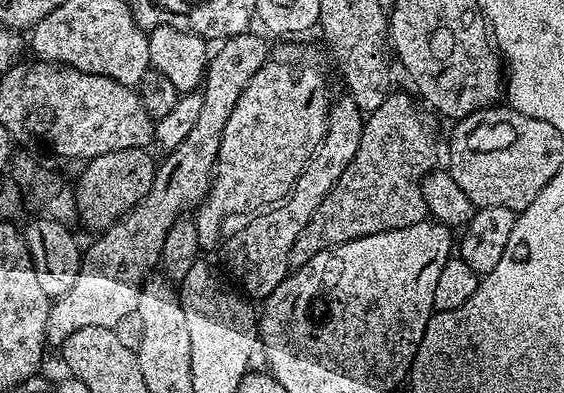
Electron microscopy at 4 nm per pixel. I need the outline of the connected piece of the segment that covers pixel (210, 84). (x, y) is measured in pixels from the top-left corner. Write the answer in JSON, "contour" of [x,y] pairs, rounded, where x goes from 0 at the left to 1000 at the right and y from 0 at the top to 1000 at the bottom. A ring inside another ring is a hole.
{"contour":[[[440,76],[426,92],[404,92],[383,120],[388,122],[383,132],[379,125],[356,224],[356,290],[342,331],[335,331],[335,351],[328,351],[321,372],[301,379],[291,407],[280,410],[264,494],[257,494],[239,529],[230,529],[202,570],[181,583],[156,631],[152,623],[137,718],[129,718],[129,730],[115,748],[96,756],[87,789],[85,878],[108,880],[129,840],[144,840],[149,830],[209,837],[216,814],[230,804],[234,812],[245,796],[250,738],[270,700],[268,679],[284,669],[300,580],[326,545],[358,522],[374,473],[381,412],[388,405],[399,310],[406,310],[406,290],[413,290],[413,270],[420,270],[424,242],[449,188],[456,188],[475,150],[477,135],[465,97],[449,84]]]}

